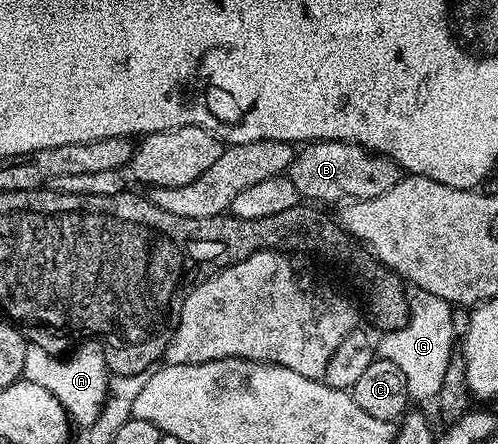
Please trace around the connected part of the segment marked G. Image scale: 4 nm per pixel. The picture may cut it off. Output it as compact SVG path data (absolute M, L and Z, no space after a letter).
M413 287L408 294L408 321L393 332L385 332L378 340L379 359L394 362L406 377L406 390L413 401L436 398L442 390L443 378L450 366L454 337L454 308L442 298Z

